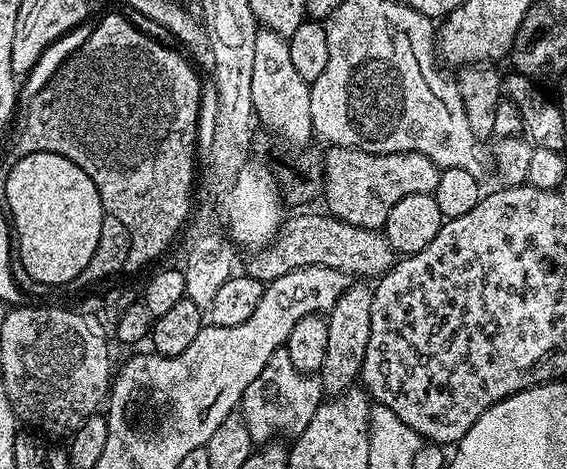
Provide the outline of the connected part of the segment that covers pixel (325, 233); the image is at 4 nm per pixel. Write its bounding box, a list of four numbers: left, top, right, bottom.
[245,210,397,282]

